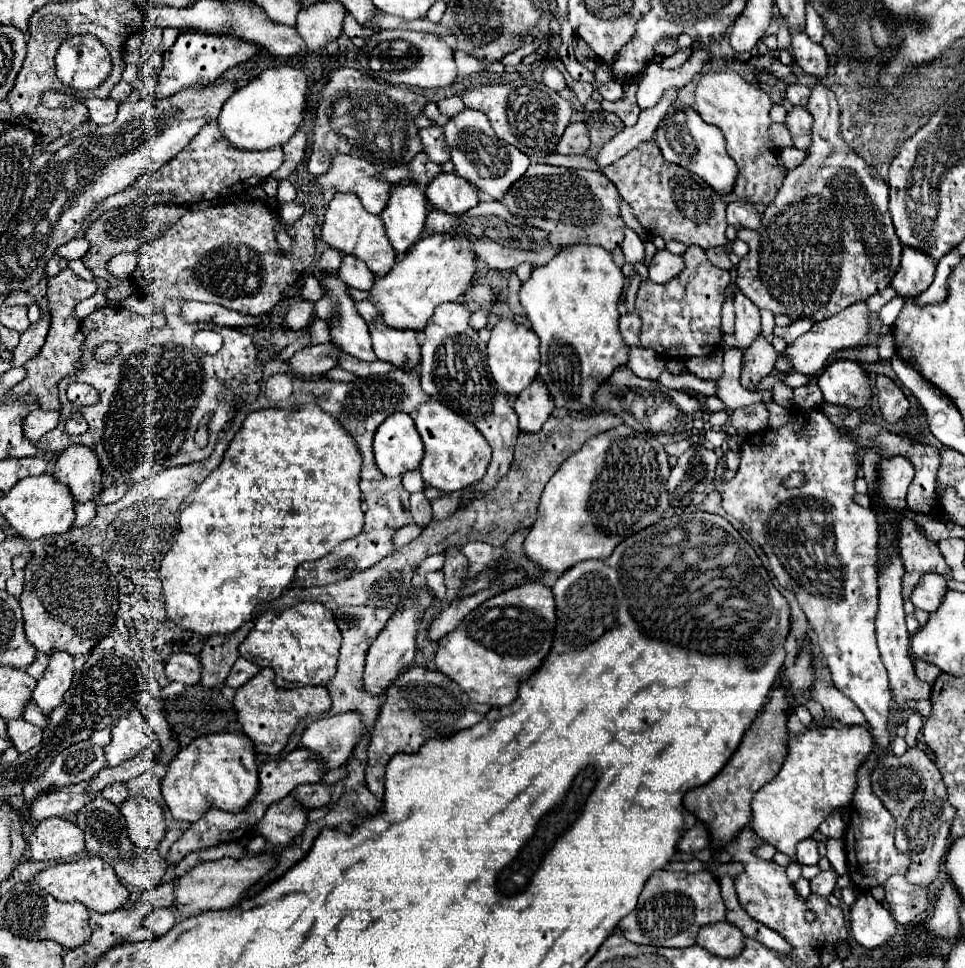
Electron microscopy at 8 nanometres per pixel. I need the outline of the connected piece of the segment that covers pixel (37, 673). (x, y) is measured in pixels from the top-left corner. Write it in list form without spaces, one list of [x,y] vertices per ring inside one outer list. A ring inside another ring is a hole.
[[[37,656],[37,660],[31,664],[31,666],[27,666],[27,674],[29,676],[33,676],[33,678],[41,678],[43,676],[43,672],[45,672],[45,666],[47,666],[47,656]]]

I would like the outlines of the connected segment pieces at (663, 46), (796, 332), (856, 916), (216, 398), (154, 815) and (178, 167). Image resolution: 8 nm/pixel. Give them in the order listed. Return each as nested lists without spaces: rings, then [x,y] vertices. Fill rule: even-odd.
[[[671,38],[671,40],[665,40],[665,42],[657,44],[657,52],[655,52],[655,56],[667,58],[667,56],[673,56],[677,50],[679,50],[679,46],[677,46],[677,38]]]
[[[797,320],[787,327],[776,326],[773,335],[775,337],[783,337],[787,345],[790,345],[794,342],[794,339],[801,336],[801,334],[809,332],[811,326],[813,326],[811,320]]]
[[[859,894],[851,906],[851,934],[863,948],[877,948],[897,932],[891,912],[871,894]]]
[[[177,302],[177,310],[173,312],[171,308],[163,310],[167,316],[167,324],[163,328],[153,328],[147,326],[149,316],[141,316],[131,312],[125,306],[105,306],[99,308],[95,312],[91,312],[83,322],[81,322],[81,330],[87,336],[87,342],[83,346],[83,356],[81,356],[81,372],[69,378],[63,378],[59,384],[59,400],[61,400],[61,416],[59,416],[59,424],[55,430],[51,430],[49,434],[45,434],[41,440],[35,442],[37,448],[41,448],[43,452],[63,452],[69,444],[83,444],[93,448],[93,452],[97,452],[101,468],[105,474],[111,474],[113,480],[143,480],[155,472],[161,472],[165,468],[173,468],[173,466],[181,466],[181,464],[191,464],[203,458],[209,458],[209,454],[215,448],[217,442],[217,434],[225,428],[225,424],[239,412],[241,406],[237,406],[237,398],[241,398],[245,404],[253,404],[261,392],[259,382],[263,378],[263,364],[259,364],[259,350],[255,348],[253,340],[249,334],[241,332],[239,328],[219,328],[215,324],[207,324],[207,322],[185,322],[181,318],[181,302]],[[197,330],[215,330],[223,336],[223,346],[217,354],[209,356],[203,354],[195,344],[193,344],[193,336]],[[103,342],[115,342],[119,344],[119,352],[117,356],[113,356],[107,362],[101,362],[93,356],[93,350],[103,344]],[[71,382],[89,382],[93,384],[99,394],[101,394],[101,402],[89,408],[83,408],[83,416],[89,422],[89,430],[83,436],[67,436],[65,434],[65,420],[71,416],[73,404],[69,402],[69,398],[65,396],[65,390]],[[213,412],[211,424],[209,424],[209,444],[205,448],[199,448],[193,442],[193,436],[197,432],[199,420]]]
[[[131,796],[127,802],[121,804],[121,814],[127,820],[129,838],[135,846],[157,848],[167,834],[163,808],[155,800]]]
[[[217,120],[209,122],[201,132],[189,142],[189,146],[179,152],[169,164],[161,168],[157,174],[143,174],[135,180],[135,188],[145,190],[149,194],[159,194],[161,190],[171,190],[177,196],[179,204],[187,202],[203,202],[203,200],[217,200],[229,194],[241,194],[251,186],[267,180],[279,166],[283,164],[283,150],[269,148],[269,152],[245,152],[241,148],[229,148],[221,130],[217,128]]]

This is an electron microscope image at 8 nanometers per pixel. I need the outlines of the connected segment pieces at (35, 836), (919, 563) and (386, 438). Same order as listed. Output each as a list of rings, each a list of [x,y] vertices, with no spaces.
[[[47,818],[29,834],[31,860],[69,858],[85,850],[85,838],[77,824],[63,818]]]
[[[903,520],[899,524],[899,556],[905,566],[903,576],[905,602],[911,600],[913,588],[917,586],[923,574],[927,572],[949,574],[949,566],[943,554],[939,552],[939,546],[935,542],[929,542],[925,538],[925,532],[913,520]]]
[[[395,412],[393,416],[389,416],[389,420],[385,420],[375,432],[373,450],[375,462],[385,476],[403,476],[409,470],[417,470],[423,460],[423,442],[415,428],[413,418],[405,412]]]

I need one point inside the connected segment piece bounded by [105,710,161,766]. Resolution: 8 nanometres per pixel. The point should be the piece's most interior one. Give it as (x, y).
(131, 735)

